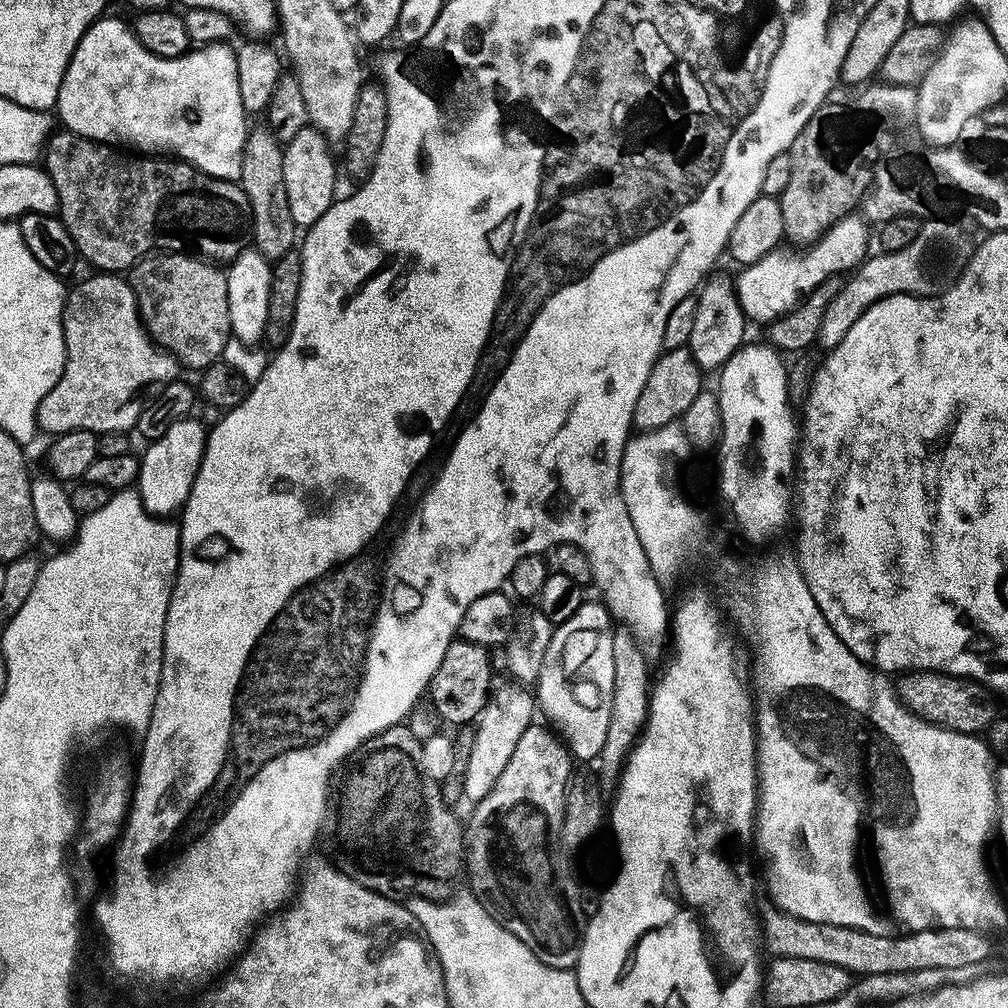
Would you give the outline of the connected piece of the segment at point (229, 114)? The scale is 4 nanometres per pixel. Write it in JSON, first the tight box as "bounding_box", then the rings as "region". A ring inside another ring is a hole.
{"bounding_box":[55,19,250,181],"region":[[[97,19],[87,28],[70,58],[56,99],[55,111],[60,112],[64,123],[61,125],[88,140],[125,149],[137,148],[140,154],[171,154],[208,176],[239,181],[244,144],[250,133],[242,94],[238,94],[235,51],[228,49],[227,43],[217,42],[211,45],[212,52],[189,50],[183,56],[167,60],[143,48],[129,25],[127,28],[120,20],[104,19]],[[183,68],[188,71],[188,84],[192,87],[188,104],[196,113],[184,112],[184,76],[180,73]],[[204,68],[212,68],[212,137],[208,144],[200,128],[179,132],[179,128],[204,120],[200,113],[208,108],[208,76]]]}

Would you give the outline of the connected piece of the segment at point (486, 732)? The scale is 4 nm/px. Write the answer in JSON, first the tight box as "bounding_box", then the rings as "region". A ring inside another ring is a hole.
{"bounding_box":[464,686,533,802],"region":[[[524,686],[512,687],[516,688],[497,687],[494,699],[487,708],[483,708],[475,721],[476,737],[472,740],[472,749],[468,752],[468,765],[464,768],[464,792],[472,802],[483,800],[494,786],[502,770],[506,770],[506,762],[510,762],[510,754],[514,754],[514,746],[518,746],[518,738],[522,738],[529,724],[533,723],[533,693]]]}

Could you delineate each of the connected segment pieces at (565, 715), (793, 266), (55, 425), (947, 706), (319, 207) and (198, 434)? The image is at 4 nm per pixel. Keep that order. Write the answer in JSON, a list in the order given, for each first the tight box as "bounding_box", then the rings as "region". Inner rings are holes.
[{"bounding_box":[534,602,614,762],"region":[[[586,602],[566,622],[555,625],[546,658],[542,664],[540,678],[534,685],[534,696],[538,708],[544,711],[557,736],[564,741],[569,753],[577,761],[592,762],[597,759],[606,742],[606,730],[610,730],[610,714],[614,702],[614,621],[603,603]]]},{"bounding_box":[735,214,869,324],"region":[[[849,214],[834,223],[819,240],[806,249],[781,246],[758,262],[745,265],[735,277],[736,297],[749,321],[769,324],[793,310],[821,283],[832,276],[842,276],[862,264],[869,253],[869,223],[861,215]]]},{"bounding_box":[36,274,178,436],"region":[[[92,274],[76,289],[67,293],[62,314],[66,362],[62,378],[42,398],[36,415],[37,427],[50,436],[70,433],[76,429],[90,430],[96,435],[108,432],[129,433],[135,429],[137,420],[150,401],[159,396],[163,388],[177,379],[178,365],[173,356],[164,351],[144,329],[140,311],[131,283],[120,274]]]},{"bounding_box":[894,672,998,736],"region":[[[906,672],[895,681],[894,687],[900,701],[914,715],[939,728],[975,736],[987,733],[998,718],[997,697],[977,680],[967,680],[965,676],[952,676],[949,672]]]},{"bounding_box":[282,127,338,230],"region":[[[306,127],[298,130],[292,140],[283,145],[284,161],[282,162],[286,184],[286,202],[290,202],[290,218],[297,229],[307,230],[312,227],[322,214],[326,214],[328,207],[337,199],[336,193],[336,168],[338,172],[338,160],[332,157],[333,149],[328,140],[314,127]]]},{"bounding_box":[136,416,207,518],"region":[[[194,416],[182,418],[162,438],[151,441],[142,462],[136,472],[136,491],[148,513],[157,518],[171,517],[183,507],[188,500],[194,478],[201,466],[202,454],[205,453],[207,427],[201,419]]]}]

